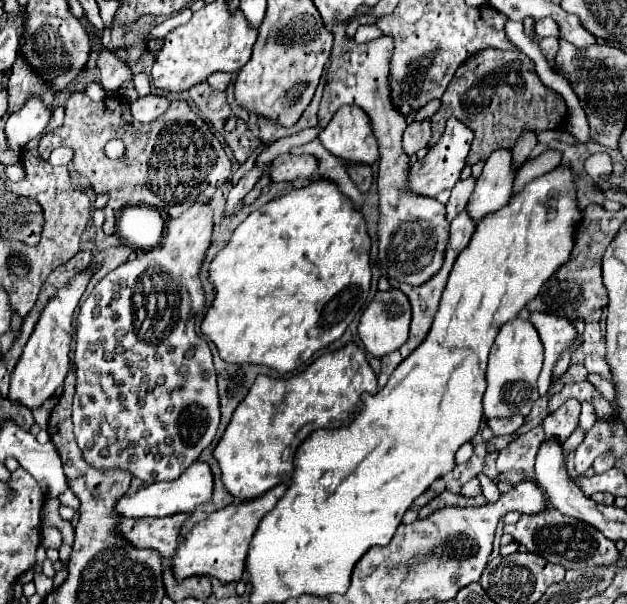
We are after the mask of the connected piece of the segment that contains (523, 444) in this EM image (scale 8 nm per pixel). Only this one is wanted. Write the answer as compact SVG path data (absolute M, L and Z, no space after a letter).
M541 425L523 434L523 436L519 436L517 440L513 440L499 454L499 458L497 458L497 470L499 472L505 472L505 468L523 470L529 476L529 480L531 480L533 478L535 456L537 456L537 451L544 439L544 430Z

